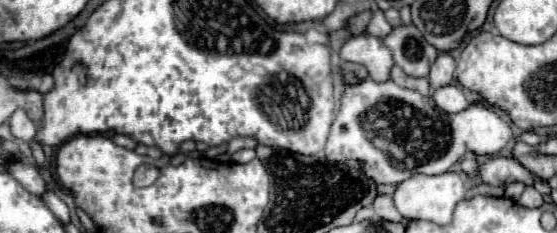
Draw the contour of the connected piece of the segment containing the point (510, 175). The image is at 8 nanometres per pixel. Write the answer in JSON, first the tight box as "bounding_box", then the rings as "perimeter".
{"bounding_box":[479,156,533,186],"perimeter":[[[493,156],[487,158],[485,162],[479,164],[479,178],[485,184],[493,184],[493,186],[507,186],[511,182],[525,182],[527,186],[533,184],[533,178],[529,174],[527,168],[523,168],[519,162],[515,162],[513,158],[505,158],[505,156]]]}

